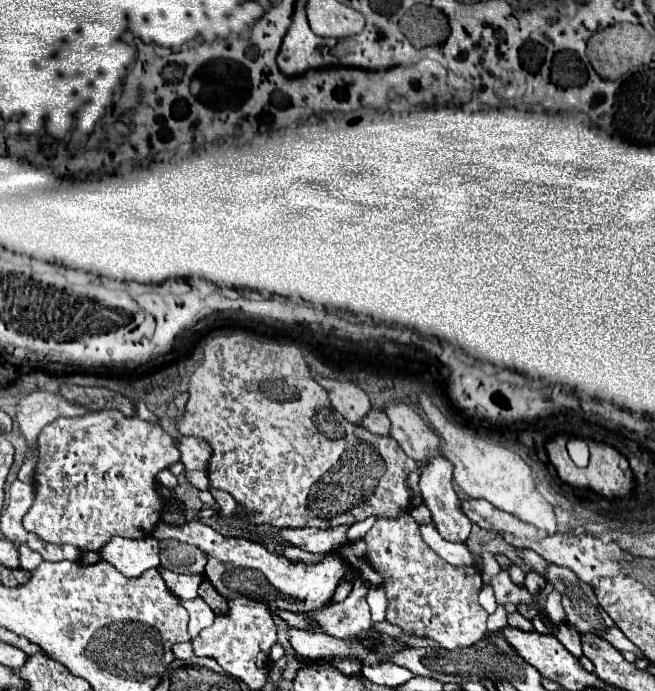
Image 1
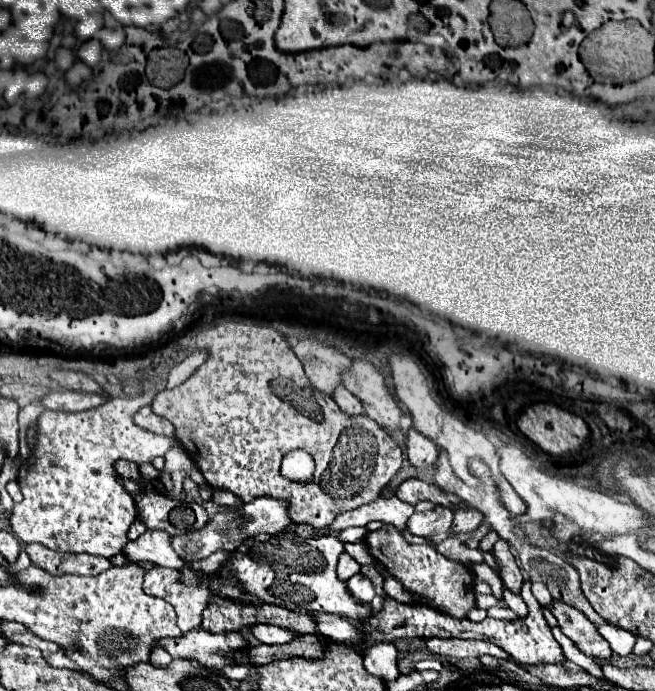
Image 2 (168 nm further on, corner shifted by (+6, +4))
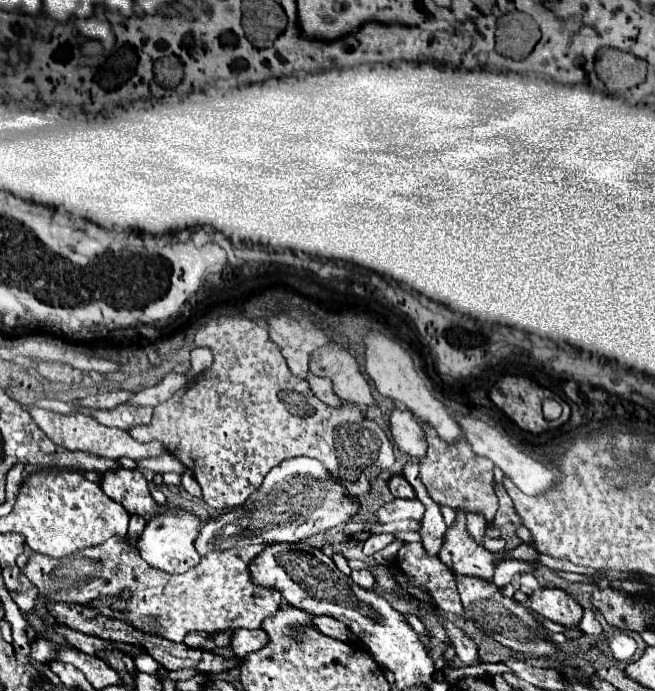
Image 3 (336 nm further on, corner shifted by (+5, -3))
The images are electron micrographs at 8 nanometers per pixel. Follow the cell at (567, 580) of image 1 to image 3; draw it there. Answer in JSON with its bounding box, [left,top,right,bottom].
[419,423,498,521]

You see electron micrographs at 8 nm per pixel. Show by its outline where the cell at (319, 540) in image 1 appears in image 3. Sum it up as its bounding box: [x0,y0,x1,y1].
[376,499,426,523]

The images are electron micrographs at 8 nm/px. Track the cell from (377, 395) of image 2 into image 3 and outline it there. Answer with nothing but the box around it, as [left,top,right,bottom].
[310,343,376,405]

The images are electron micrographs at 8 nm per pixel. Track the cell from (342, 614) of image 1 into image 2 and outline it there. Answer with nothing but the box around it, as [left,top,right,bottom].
[347,574,375,604]

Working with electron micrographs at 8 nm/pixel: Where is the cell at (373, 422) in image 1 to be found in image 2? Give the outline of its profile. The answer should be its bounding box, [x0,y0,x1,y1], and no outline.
[333,386,365,416]

